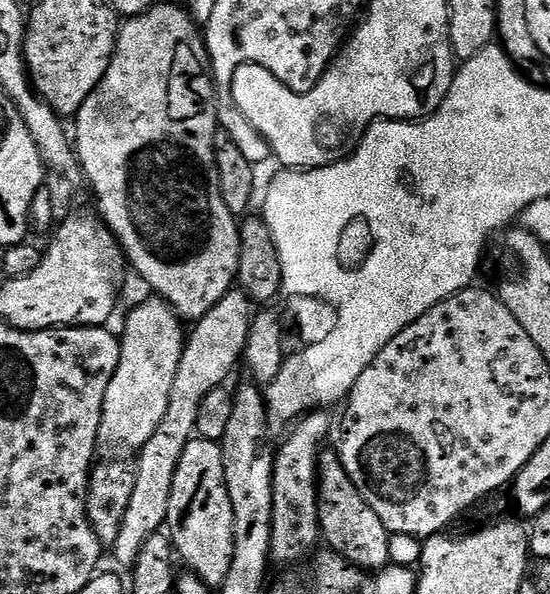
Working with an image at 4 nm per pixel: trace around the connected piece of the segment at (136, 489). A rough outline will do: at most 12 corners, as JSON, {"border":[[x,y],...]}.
{"border":[[235,287],[185,338],[156,435],[137,450],[115,559],[165,524],[176,463],[208,391],[243,360],[252,302]]}

